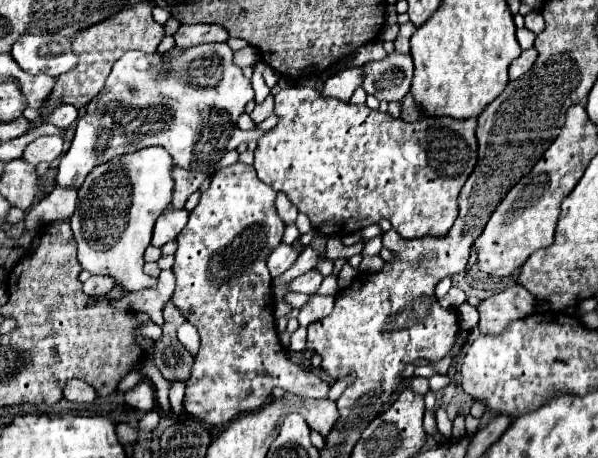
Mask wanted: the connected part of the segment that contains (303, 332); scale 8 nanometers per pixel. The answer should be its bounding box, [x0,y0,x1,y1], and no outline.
[291,326,307,350]

